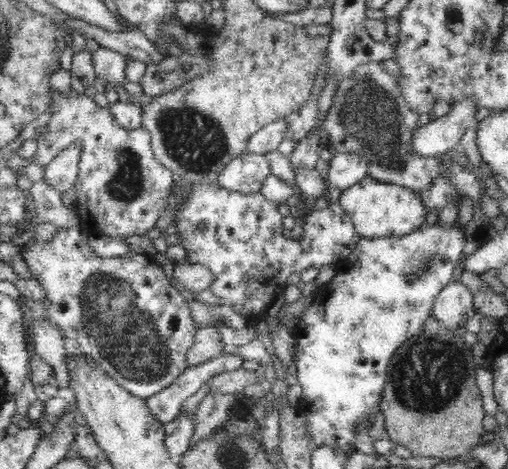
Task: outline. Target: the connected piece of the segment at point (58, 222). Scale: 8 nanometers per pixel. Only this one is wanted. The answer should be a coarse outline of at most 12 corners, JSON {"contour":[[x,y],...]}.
{"contour":[[46,178],[30,191],[39,207],[38,224],[79,227],[76,207],[66,207]]}

